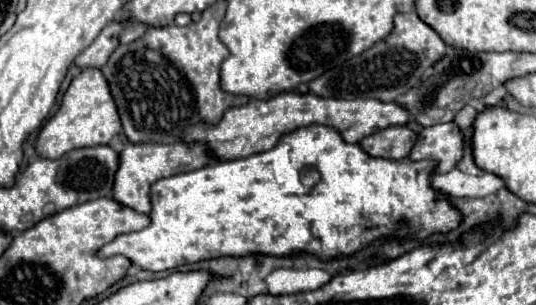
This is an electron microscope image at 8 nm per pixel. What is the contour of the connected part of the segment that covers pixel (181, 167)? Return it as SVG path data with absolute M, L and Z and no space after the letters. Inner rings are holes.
M129 142L119 152L119 168L115 172L113 200L117 200L119 204L123 204L135 212L147 214L151 210L149 190L151 190L151 184L155 184L155 180L197 170L197 168L207 166L209 162L213 162L213 158L209 156L209 152L203 144L189 146L189 144L131 144Z

